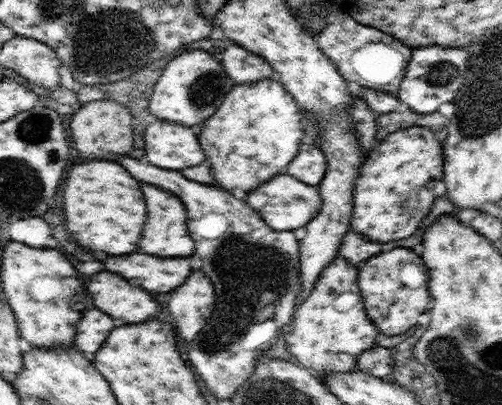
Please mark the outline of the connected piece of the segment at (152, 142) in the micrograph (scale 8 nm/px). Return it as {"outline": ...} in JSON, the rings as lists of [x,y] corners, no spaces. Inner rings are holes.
{"outline":[[[154,118],[144,131],[147,159],[163,169],[185,169],[203,163],[197,133],[181,123]]]}

